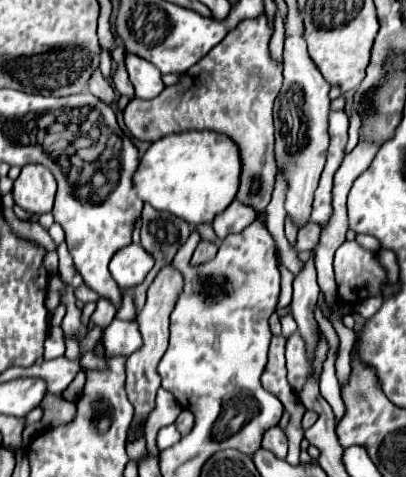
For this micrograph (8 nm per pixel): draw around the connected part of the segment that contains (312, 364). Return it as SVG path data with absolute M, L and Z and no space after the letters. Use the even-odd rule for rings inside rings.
M298 331L288 339L288 343L286 343L286 369L288 369L288 381L296 393L302 389L302 383L306 383L308 373L322 371L326 351L328 351L326 339L320 337L318 347L316 347L316 359L308 361L306 353L304 353L304 339L300 339Z

